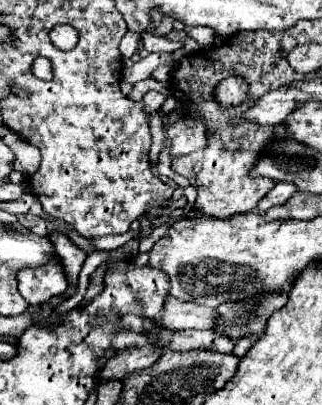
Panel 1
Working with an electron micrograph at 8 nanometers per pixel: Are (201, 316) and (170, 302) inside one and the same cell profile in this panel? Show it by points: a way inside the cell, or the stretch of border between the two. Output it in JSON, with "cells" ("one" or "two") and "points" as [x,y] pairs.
{"cells":"one","points":[[201,314]]}

